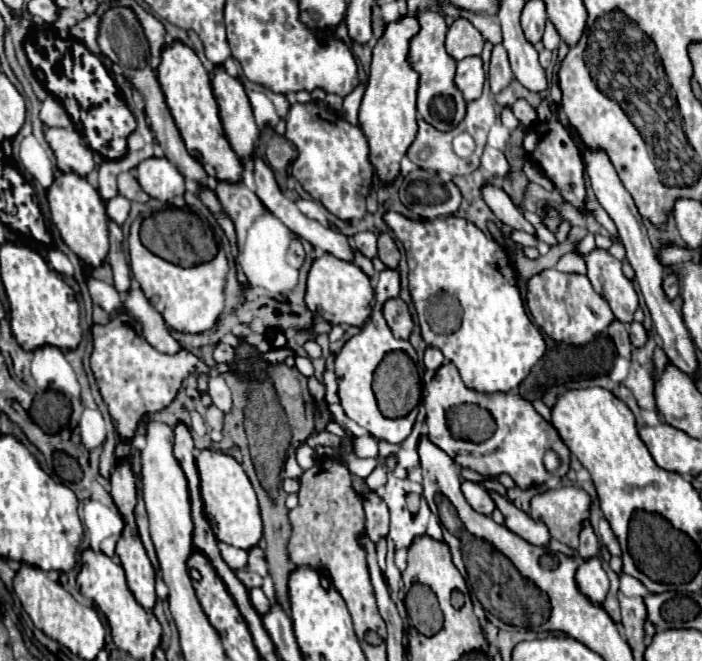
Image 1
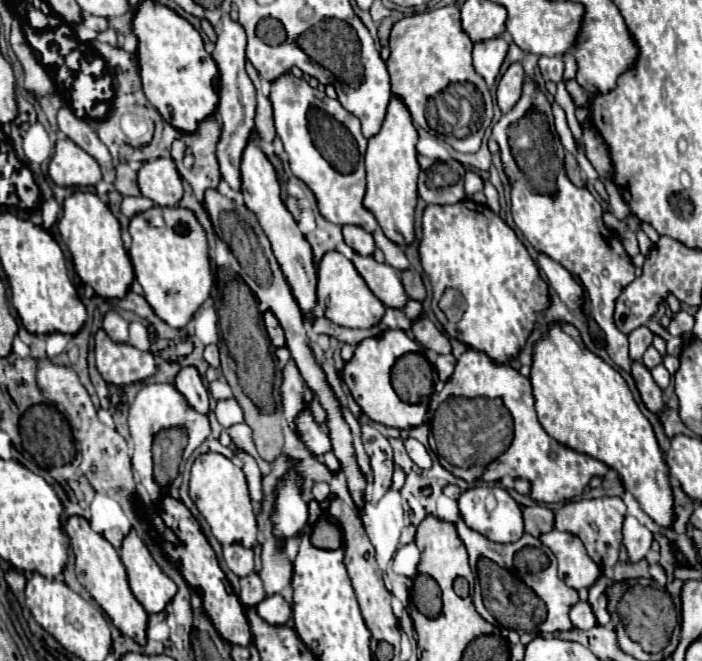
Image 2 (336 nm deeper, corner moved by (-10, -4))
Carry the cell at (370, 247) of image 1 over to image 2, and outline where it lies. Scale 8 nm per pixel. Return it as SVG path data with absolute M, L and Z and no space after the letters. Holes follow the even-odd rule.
M344 225L342 227L342 235L344 235L344 241L346 245L356 251L358 255L372 255L376 245L374 245L374 239L368 231L364 231L362 227L356 227L356 225Z

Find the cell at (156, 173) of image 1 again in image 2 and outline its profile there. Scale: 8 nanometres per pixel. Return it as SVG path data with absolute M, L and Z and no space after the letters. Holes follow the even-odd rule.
M172 159L146 161L138 171L138 187L160 207L174 207L182 199L182 177Z

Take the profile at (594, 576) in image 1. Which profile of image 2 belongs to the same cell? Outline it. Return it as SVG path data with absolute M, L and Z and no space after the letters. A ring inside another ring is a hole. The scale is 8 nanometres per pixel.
M576 603L572 609L570 609L570 621L572 621L572 625L576 627L576 629L582 629L582 631L586 631L586 629L592 629L594 625L596 625L596 619L594 619L594 613L592 613L592 609L590 609L590 605L588 603Z

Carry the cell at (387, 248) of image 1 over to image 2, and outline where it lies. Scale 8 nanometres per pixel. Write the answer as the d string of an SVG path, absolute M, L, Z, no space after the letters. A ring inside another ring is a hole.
M414 269L402 273L402 283L404 283L404 289L406 289L406 293L408 293L410 299L414 299L414 301L424 301L426 299L424 283L422 283L420 275Z

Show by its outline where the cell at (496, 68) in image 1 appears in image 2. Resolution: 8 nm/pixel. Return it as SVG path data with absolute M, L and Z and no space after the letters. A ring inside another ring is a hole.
M512 63L506 69L506 73L502 75L502 79L498 83L498 91L496 91L496 103L502 113L508 113L520 99L524 77L526 77L526 73L520 63Z

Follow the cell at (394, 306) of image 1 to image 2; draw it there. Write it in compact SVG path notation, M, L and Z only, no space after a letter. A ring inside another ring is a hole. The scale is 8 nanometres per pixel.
M422 317L420 321L416 321L412 325L412 333L414 333L414 339L424 349L430 349L434 353L452 353L450 339L428 317Z

